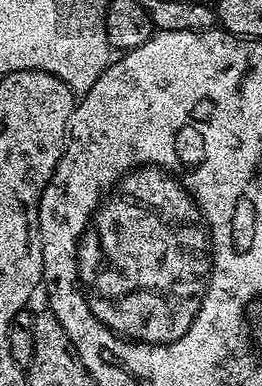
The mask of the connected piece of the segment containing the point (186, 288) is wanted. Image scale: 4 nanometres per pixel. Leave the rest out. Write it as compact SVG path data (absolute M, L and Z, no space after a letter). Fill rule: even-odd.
M135 167L126 170L125 174L120 176L112 194L93 212L92 220L81 234L81 241L77 245L77 273L91 313L95 313L95 317L101 324L114 331L116 335L139 343L174 343L179 341L179 337L183 337L183 333L187 333L187 329L191 329L191 321L195 321L195 317L199 313L199 305L205 296L210 270L211 248L206 228L203 226L201 208L193 202L192 194L186 191L177 176L164 167Z

